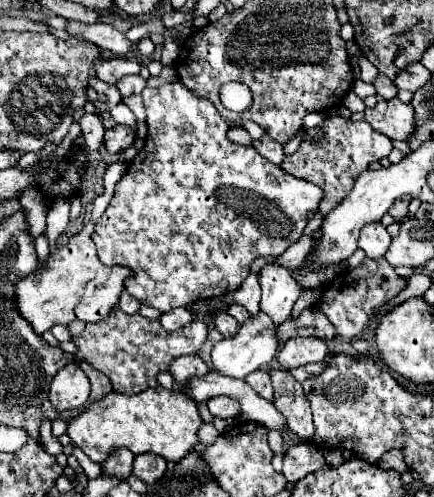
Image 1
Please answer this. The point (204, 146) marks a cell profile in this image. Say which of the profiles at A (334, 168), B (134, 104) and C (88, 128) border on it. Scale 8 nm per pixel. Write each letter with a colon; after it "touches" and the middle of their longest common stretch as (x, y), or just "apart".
A: touches (308, 181)
B: touches (144, 107)
C: apart

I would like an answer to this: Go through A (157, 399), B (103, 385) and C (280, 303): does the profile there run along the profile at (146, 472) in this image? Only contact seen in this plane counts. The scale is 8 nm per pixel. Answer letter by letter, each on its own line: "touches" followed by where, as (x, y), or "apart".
A: touches (153, 453)
B: apart
C: apart

